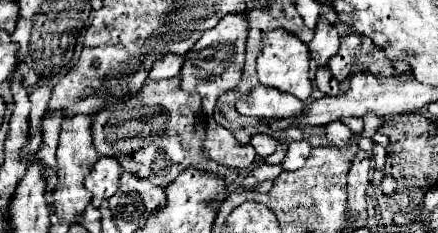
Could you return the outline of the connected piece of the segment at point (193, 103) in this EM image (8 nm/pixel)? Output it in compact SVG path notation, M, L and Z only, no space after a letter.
M179 75L171 79L147 79L143 83L143 87L135 95L131 95L127 101L115 103L113 107L101 107L93 119L93 141L95 141L97 151L101 155L115 157L123 169L131 171L137 177L149 179L153 185L163 185L161 177L165 177L165 175L177 177L181 171L185 171L189 167L195 167L203 173L223 177L227 187L231 187L235 179L239 185L241 179L247 175L247 171L239 175L239 173L233 173L233 169L225 169L223 165L205 159L201 153L203 137L205 137L205 117L201 113L201 97L197 93L181 91L181 77Z

